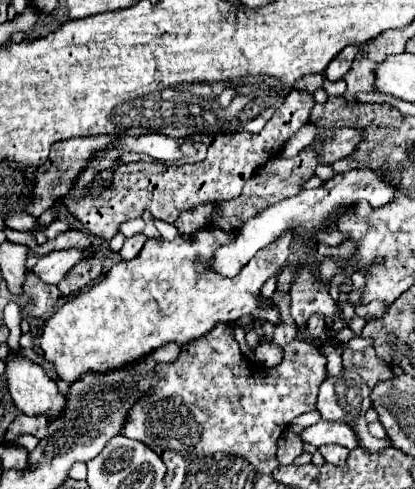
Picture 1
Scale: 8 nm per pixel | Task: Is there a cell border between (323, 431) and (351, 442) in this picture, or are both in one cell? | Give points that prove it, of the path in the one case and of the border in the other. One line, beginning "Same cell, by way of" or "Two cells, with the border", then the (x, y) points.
Same cell, by way of (337, 432)

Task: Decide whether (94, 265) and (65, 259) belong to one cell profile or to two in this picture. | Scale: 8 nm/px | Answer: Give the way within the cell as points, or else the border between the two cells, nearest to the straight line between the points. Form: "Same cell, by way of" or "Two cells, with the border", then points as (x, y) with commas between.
Two cells, with the border (57, 285), (74, 266), (87, 259), (88, 256)

